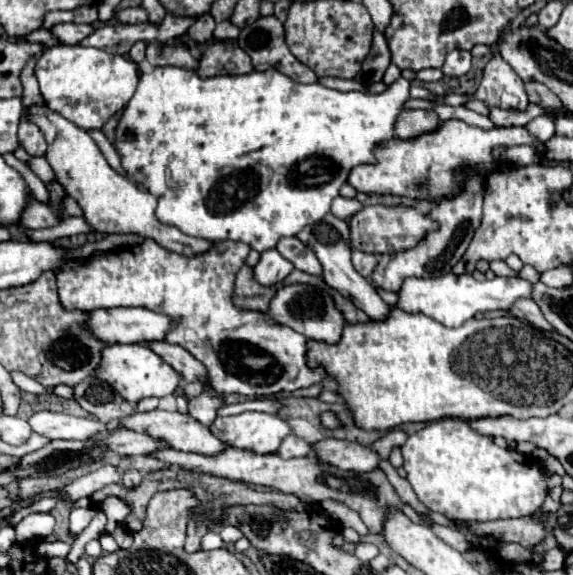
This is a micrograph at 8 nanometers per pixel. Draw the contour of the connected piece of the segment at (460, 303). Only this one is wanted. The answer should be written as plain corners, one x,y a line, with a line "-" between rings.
445,274
439,278
407,278
399,290
399,308
407,312
423,312
437,322
445,326
461,326
465,320
473,318
477,312
489,312
489,310
505,310
509,312
511,306
519,298
531,298
533,284
515,276
495,276
493,280
477,282
471,274

